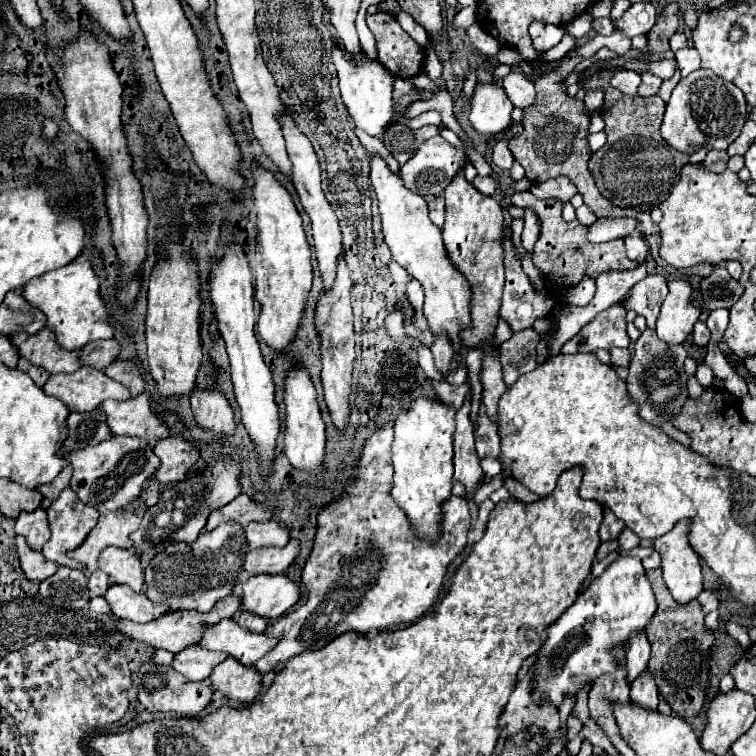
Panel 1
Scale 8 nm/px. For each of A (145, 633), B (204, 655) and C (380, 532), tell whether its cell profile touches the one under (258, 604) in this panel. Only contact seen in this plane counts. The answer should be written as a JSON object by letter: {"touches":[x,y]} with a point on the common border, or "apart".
{"A":{"touches":[240,599]},"B":"apart","C":{"touches":[280,616]}}

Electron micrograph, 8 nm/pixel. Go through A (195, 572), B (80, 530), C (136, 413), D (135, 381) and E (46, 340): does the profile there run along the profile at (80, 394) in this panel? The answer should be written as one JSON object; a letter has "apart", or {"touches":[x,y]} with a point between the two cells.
{"A":"apart","B":"apart","C":{"touches":[114,399]},"D":{"touches":[118,382]},"E":{"touches":[67,373]}}

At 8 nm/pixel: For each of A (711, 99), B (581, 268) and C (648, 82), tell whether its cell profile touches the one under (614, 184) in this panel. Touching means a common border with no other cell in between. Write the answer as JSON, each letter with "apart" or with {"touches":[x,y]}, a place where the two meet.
{"A":{"touches":[665,139]},"B":"apart","C":{"touches":[646,97]}}

